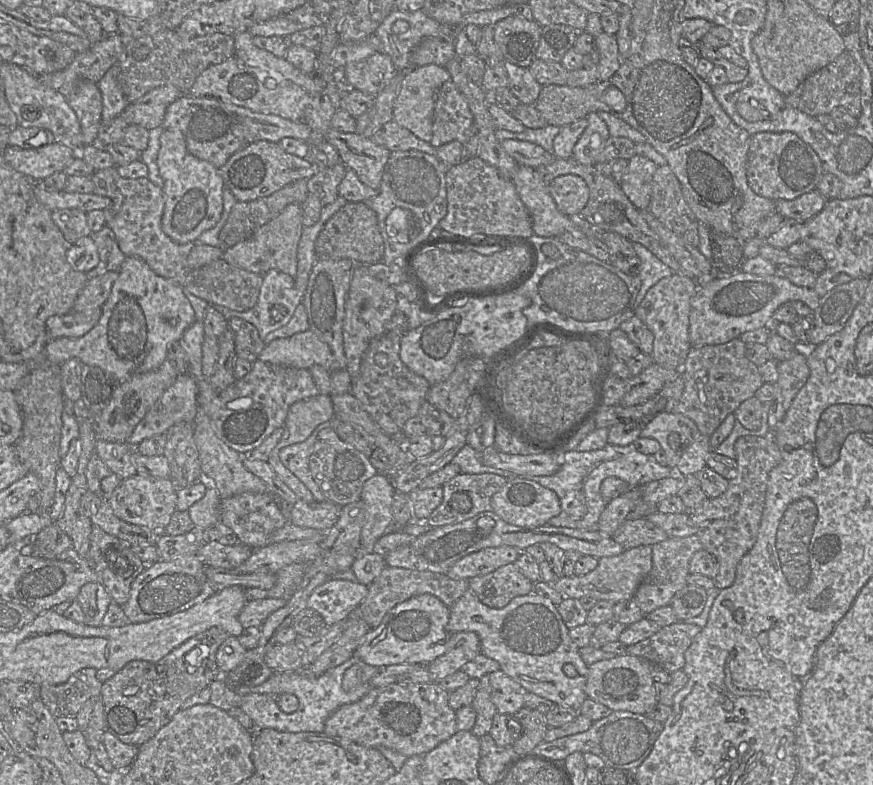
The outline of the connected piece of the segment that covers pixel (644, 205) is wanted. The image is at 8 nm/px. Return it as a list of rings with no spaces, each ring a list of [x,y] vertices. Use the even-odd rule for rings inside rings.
[[[634,155],[620,186],[639,210],[648,210],[651,202],[652,179],[658,166],[649,158]]]

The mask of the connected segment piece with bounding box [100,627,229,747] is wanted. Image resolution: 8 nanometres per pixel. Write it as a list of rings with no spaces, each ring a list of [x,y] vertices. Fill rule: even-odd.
[[[212,627],[189,638],[158,663],[145,660],[134,660],[127,663],[102,684],[100,698],[104,705],[106,731],[123,743],[137,747],[151,739],[171,721],[175,713],[181,710],[182,704],[188,698],[220,678],[221,671],[216,663],[216,653],[228,636],[224,630]],[[199,645],[206,646],[206,657],[194,673],[189,673],[186,668],[186,653]],[[155,684],[165,688],[163,696],[156,694]]]

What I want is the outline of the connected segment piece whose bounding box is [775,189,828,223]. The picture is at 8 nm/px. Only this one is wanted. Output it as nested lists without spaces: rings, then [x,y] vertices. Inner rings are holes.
[[[814,189],[792,200],[776,200],[775,212],[785,219],[795,219],[805,223],[816,216],[824,208],[827,201],[824,196]]]

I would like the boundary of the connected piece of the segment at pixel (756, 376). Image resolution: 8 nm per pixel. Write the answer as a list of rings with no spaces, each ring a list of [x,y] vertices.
[[[735,338],[727,343],[692,347],[681,369],[684,389],[671,412],[691,419],[703,435],[711,436],[725,418],[763,385],[758,366],[745,354],[746,344]]]

